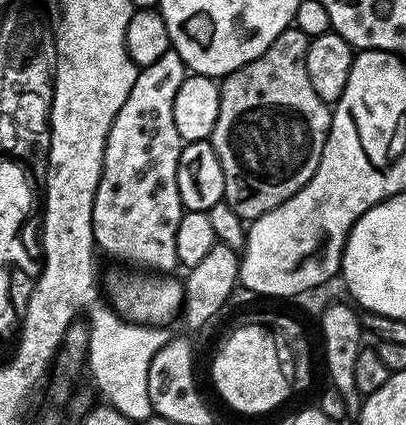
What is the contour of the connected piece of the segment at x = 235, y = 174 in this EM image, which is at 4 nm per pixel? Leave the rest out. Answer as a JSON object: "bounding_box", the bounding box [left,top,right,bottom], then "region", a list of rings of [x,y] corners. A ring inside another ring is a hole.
{"bounding_box":[211,28,332,220],"region":[[[289,28],[283,30],[250,64],[225,74],[220,82],[220,107],[218,124],[214,124],[211,144],[218,152],[218,164],[222,164],[222,176],[226,176],[224,201],[238,212],[238,216],[251,220],[281,206],[294,192],[298,192],[314,176],[318,160],[322,160],[322,148],[332,127],[332,110],[310,85],[306,73],[306,48],[310,39],[306,32]]]}

